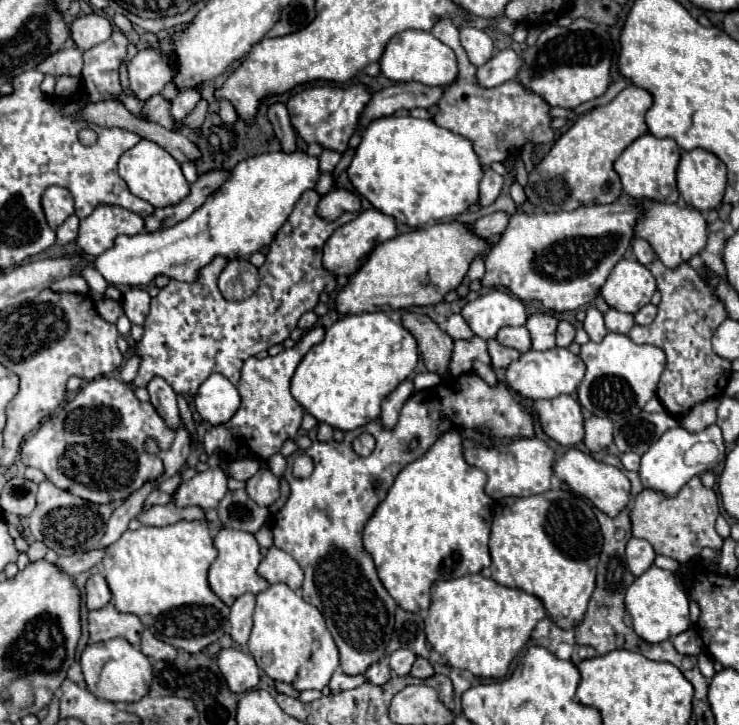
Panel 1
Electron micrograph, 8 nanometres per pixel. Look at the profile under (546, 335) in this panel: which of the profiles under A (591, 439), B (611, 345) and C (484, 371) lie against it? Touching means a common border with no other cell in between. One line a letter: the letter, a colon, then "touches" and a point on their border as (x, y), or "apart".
A: apart
B: apart
C: apart

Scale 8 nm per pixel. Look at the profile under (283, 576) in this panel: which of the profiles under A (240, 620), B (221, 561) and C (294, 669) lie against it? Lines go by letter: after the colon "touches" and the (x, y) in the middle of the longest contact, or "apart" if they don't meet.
A: apart
B: touches (260, 574)
C: touches (286, 585)

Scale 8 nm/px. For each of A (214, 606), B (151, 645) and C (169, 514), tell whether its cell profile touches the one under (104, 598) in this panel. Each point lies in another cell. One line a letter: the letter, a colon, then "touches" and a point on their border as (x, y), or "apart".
A: touches (107, 584)
B: apart
C: apart

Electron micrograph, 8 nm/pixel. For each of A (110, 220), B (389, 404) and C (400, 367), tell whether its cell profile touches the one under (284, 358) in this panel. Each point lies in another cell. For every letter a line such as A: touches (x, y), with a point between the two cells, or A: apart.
A: apart
B: apart
C: touches (294, 374)

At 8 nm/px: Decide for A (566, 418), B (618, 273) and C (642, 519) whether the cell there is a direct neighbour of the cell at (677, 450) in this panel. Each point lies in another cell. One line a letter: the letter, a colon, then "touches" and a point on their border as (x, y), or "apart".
A: apart
B: apart
C: touches (677, 493)

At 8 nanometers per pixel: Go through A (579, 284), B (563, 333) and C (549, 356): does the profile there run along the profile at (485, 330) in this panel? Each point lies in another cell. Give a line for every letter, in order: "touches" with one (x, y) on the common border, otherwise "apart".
A: touches (516, 295)
B: apart
C: apart

